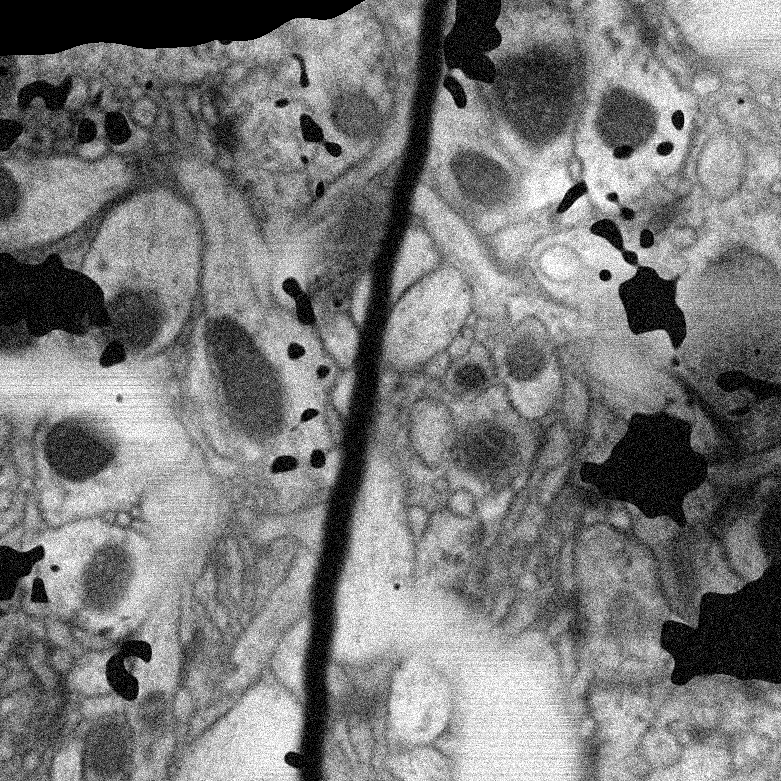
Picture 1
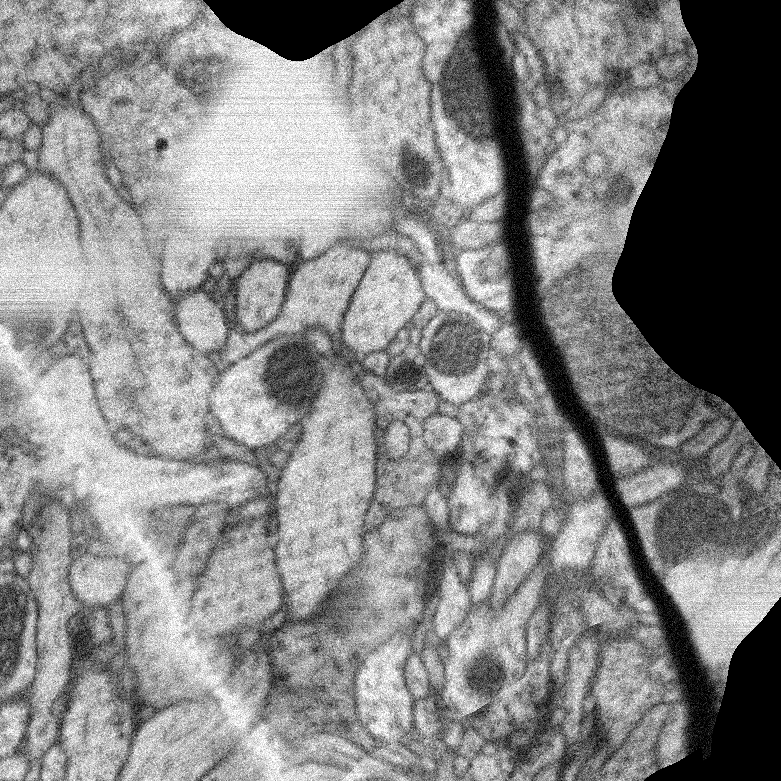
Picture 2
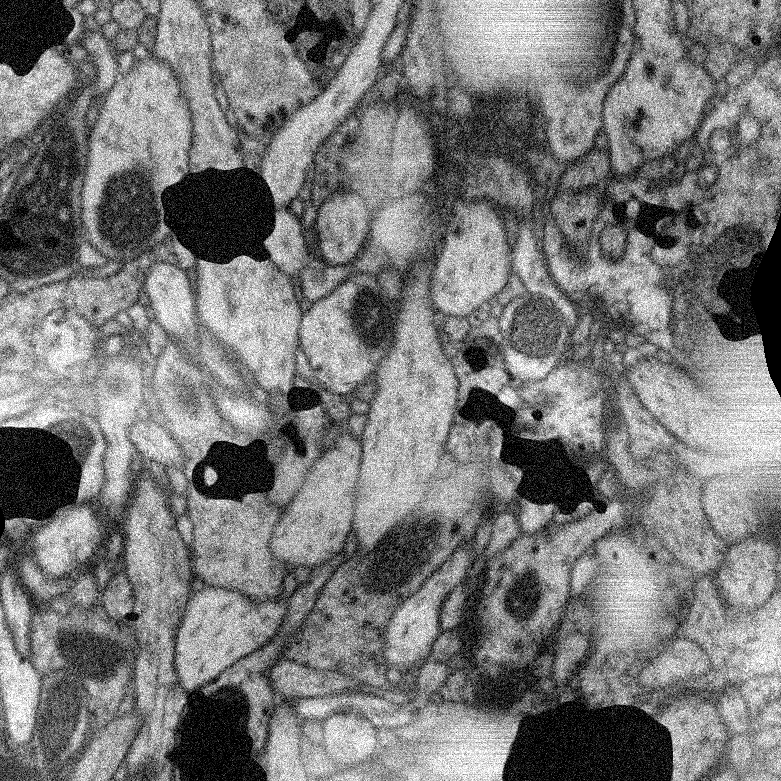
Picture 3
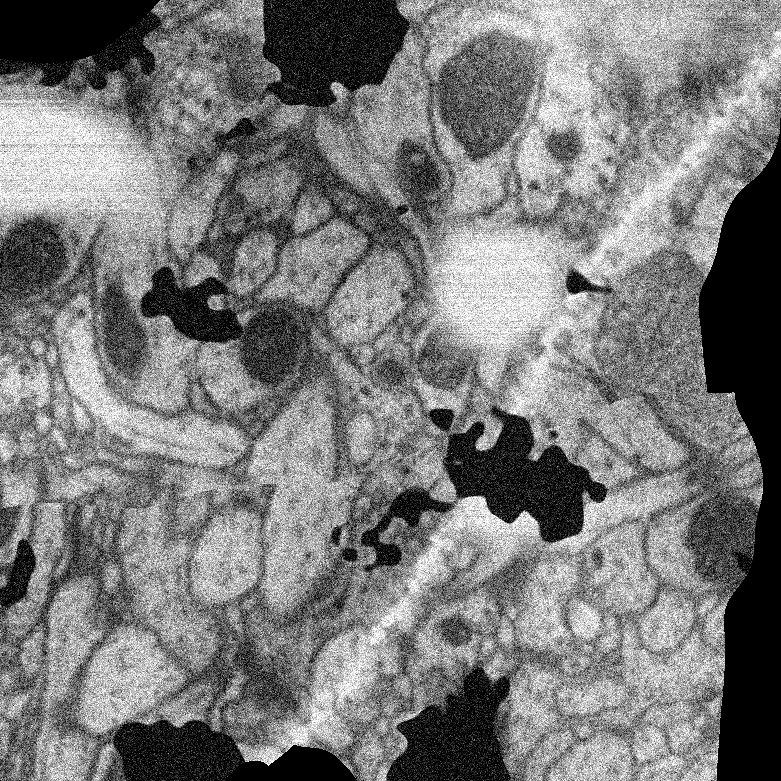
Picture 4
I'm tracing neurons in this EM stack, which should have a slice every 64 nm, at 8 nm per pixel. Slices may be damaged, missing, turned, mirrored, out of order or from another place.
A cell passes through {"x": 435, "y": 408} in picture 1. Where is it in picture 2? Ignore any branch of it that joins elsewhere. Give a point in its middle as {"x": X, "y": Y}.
{"x": 395, "y": 437}

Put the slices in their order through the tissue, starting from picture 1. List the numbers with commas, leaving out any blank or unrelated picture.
1, 4, 2, 3

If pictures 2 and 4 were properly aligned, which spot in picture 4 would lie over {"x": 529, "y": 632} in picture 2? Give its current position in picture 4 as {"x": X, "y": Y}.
{"x": 503, "y": 602}

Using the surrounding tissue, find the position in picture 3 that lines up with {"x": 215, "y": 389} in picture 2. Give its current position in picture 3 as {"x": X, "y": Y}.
{"x": 303, "y": 326}

